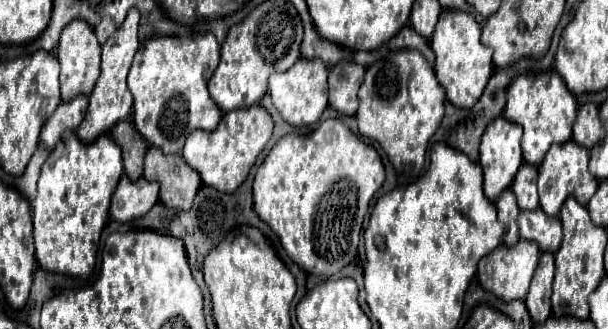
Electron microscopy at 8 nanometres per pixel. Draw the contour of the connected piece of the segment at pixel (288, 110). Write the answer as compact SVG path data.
M299 59L291 69L269 77L269 95L281 117L291 125L311 125L319 121L327 107L327 65L321 59Z

